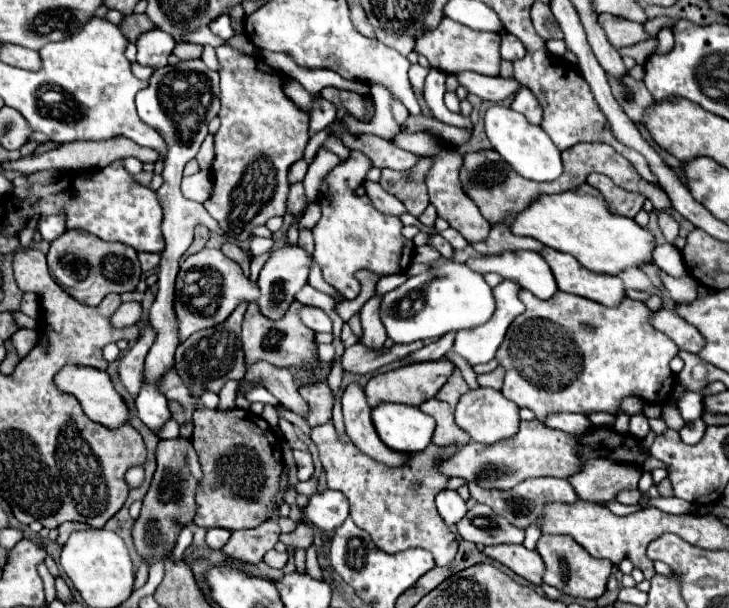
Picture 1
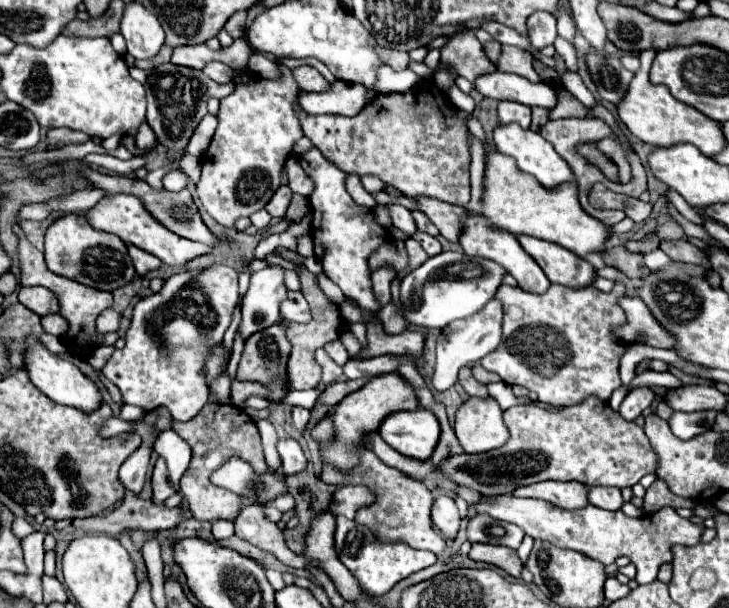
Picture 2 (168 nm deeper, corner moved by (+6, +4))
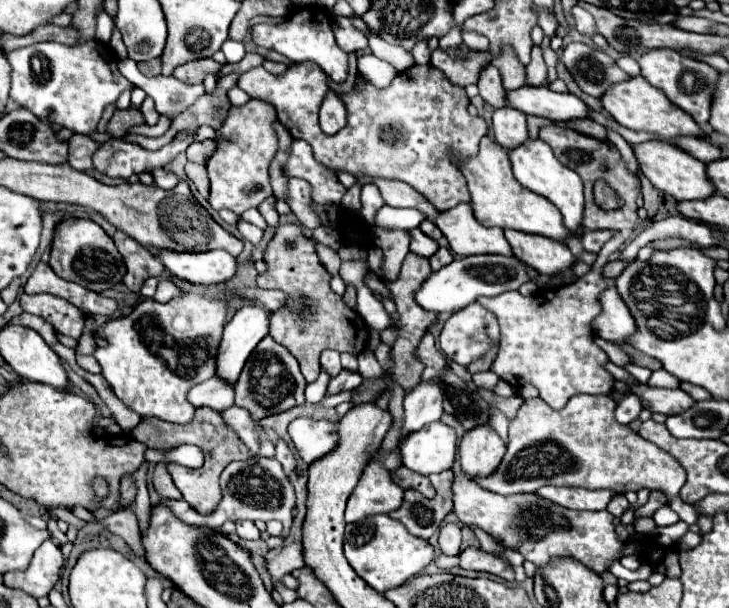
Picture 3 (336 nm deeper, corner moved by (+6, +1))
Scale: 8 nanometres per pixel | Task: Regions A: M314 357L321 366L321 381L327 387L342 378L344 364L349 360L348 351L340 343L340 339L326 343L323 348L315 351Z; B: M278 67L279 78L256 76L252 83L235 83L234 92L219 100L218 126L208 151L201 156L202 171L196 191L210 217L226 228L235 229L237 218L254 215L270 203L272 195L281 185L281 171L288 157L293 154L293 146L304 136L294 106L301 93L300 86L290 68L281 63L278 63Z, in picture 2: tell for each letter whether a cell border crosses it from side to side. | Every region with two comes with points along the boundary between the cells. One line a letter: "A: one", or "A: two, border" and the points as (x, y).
A: two, border (322, 349), (332, 358), (342, 367)
B: one

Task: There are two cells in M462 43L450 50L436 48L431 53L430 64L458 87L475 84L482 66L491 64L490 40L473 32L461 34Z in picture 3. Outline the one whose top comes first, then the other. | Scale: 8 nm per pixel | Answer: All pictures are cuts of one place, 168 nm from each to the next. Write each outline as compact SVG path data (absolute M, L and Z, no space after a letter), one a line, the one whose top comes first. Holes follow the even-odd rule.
M463 32L461 38L462 43L471 50L490 52L490 40L487 40L483 35L479 35L479 33Z
M461 43L450 50L436 48L431 53L430 64L442 71L453 85L466 88L477 82L479 70L482 66L491 64L492 59L491 52L471 50Z

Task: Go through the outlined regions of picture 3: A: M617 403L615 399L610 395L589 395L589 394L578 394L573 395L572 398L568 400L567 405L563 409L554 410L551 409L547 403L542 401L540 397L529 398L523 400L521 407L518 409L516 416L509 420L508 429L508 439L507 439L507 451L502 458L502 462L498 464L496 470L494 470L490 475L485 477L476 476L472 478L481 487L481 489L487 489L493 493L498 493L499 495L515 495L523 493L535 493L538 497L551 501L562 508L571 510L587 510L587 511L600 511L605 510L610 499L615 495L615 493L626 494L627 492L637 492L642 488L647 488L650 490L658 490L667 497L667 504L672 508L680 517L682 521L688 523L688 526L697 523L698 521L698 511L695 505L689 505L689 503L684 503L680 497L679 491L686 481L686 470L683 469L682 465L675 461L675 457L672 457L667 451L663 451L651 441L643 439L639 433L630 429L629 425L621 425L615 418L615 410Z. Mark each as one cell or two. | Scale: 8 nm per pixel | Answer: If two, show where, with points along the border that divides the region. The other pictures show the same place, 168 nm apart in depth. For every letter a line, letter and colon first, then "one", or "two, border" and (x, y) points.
A: two, border (535, 492), (538, 488), (545, 485), (567, 485), (584, 488), (607, 488), (614, 493)

